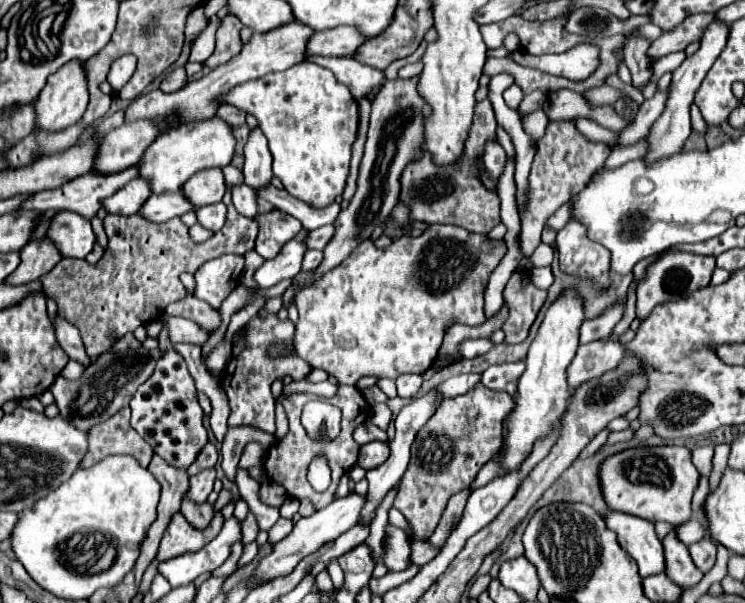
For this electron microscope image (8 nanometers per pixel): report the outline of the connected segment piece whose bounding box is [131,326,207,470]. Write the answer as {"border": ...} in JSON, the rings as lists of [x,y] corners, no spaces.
{"border":[[[167,328],[159,336],[159,350],[163,350],[161,360],[157,362],[157,370],[153,376],[139,386],[137,394],[131,400],[131,426],[141,434],[141,438],[159,454],[167,464],[187,470],[207,444],[207,430],[203,428],[203,410],[197,402],[197,390],[183,358],[173,350],[169,342]]]}

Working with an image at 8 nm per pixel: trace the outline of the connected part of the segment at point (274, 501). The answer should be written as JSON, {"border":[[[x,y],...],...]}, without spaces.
{"border":[[[267,480],[259,488],[259,498],[261,498],[261,502],[265,502],[269,506],[281,506],[283,500],[287,498],[287,492],[283,486],[277,486],[275,482]]]}

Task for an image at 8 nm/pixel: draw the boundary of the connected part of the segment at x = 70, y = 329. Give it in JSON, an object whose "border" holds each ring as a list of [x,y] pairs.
{"border":[[[57,316],[55,332],[57,332],[57,340],[59,340],[61,348],[69,354],[71,360],[81,362],[83,366],[89,366],[89,362],[93,362],[93,358],[89,358],[89,356],[85,354],[85,346],[83,346],[83,342],[81,342],[79,330],[77,330],[73,324],[69,324],[67,320],[63,320],[63,318]]]}

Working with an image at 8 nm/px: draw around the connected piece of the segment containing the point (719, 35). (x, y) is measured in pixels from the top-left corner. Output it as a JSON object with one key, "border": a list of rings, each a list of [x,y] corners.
{"border":[[[713,22],[703,34],[699,50],[691,58],[685,58],[685,62],[673,72],[673,80],[671,80],[671,86],[669,86],[667,102],[665,102],[665,110],[663,110],[661,118],[657,118],[657,122],[653,122],[653,126],[647,134],[647,144],[649,146],[647,146],[647,154],[641,158],[643,162],[657,162],[657,158],[669,158],[669,154],[681,152],[683,142],[691,134],[689,110],[691,110],[691,104],[695,100],[695,92],[697,92],[699,84],[703,82],[705,74],[709,72],[709,68],[713,66],[713,62],[717,60],[717,56],[721,54],[721,50],[725,48],[727,36],[729,36],[727,24],[725,22]]]}

